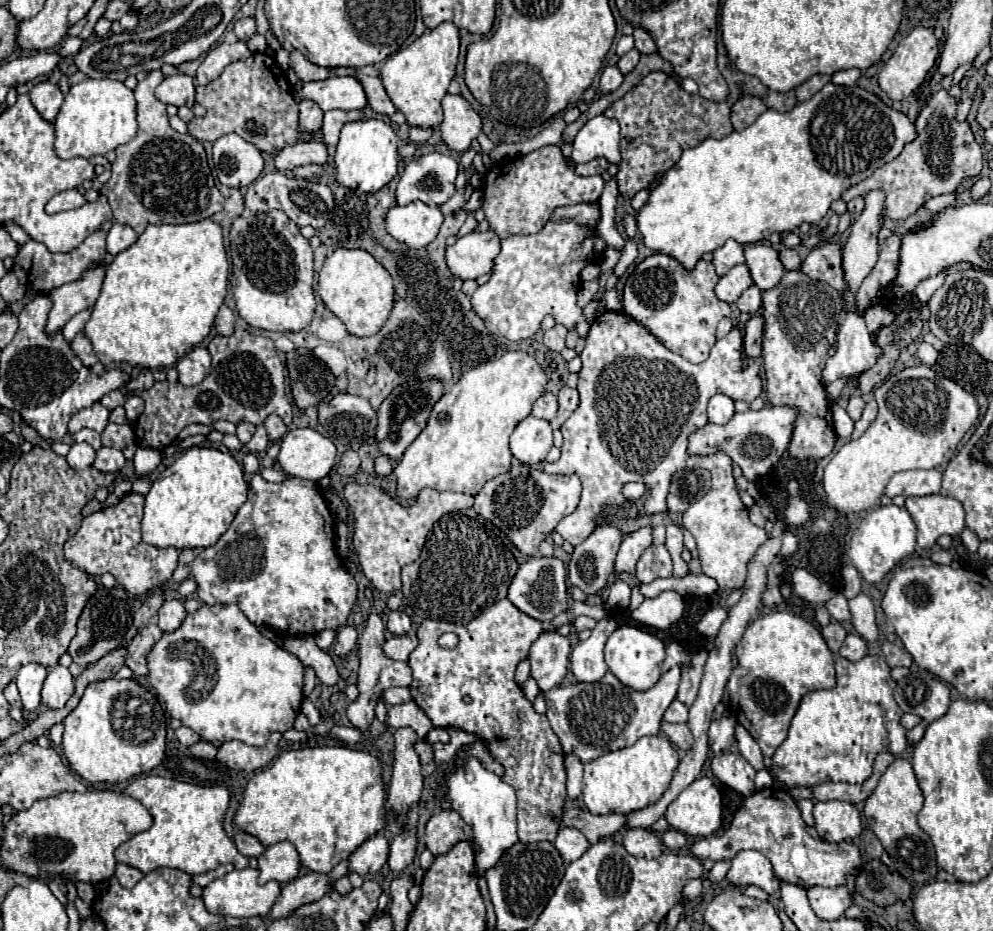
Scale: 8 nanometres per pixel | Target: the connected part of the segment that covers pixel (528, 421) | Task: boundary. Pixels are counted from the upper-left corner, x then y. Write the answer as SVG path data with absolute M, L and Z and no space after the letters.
M528 415L518 423L514 433L510 435L510 451L512 455L528 465L536 467L546 459L546 453L552 447L552 427L548 421Z

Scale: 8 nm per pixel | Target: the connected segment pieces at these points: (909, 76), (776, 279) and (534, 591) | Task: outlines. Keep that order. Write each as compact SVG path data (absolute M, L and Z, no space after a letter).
M926 27L912 29L898 43L898 47L892 53L892 57L880 69L880 73L878 73L880 89L886 91L890 95L890 99L894 99L894 101L900 101L900 99L908 97L912 91L916 91L920 87L920 83L924 81L928 71L934 67L936 59L938 59L938 39L934 37L934 31L926 29Z
M746 245L744 249L746 265L750 269L752 281L760 291L768 291L776 287L784 275L784 267L778 259L778 251L770 245Z
M542 555L528 557L526 563L520 565L518 573L514 575L514 579L512 579L510 587L508 587L508 599L516 609L530 615L532 619L538 619L540 623L544 623L544 627L548 627L550 621L556 615L560 615L562 611L568 609L568 595L566 595L568 585L566 585L566 579L568 579L568 569L566 569L562 559L558 559L558 557L542 557Z

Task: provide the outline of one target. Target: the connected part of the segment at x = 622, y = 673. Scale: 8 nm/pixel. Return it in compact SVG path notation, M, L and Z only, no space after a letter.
M622 625L618 627L606 641L606 647L604 647L604 657L606 657L606 665L608 669L630 689L636 689L636 691L646 691L650 687L656 685L656 681L660 679L660 665L664 661L664 643L638 629L638 627L632 627L632 625Z

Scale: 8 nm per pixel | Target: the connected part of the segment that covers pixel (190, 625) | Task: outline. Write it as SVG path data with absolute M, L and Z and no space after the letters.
M202 603L198 611L186 615L186 619L182 621L182 625L176 631L164 633L154 643L154 647L148 653L146 661L148 661L148 681L150 681L150 687L152 687L154 695L164 701L168 713L174 719L180 719L182 725L186 725L192 731L196 731L204 741L220 741L220 743L224 743L224 741L230 741L230 739L238 739L238 741L242 741L246 745L262 747L268 741L270 733L274 733L274 731L284 733L286 729L292 729L292 725L294 725L294 721L296 721L296 717L300 713L300 705L302 705L302 699L304 699L304 695L302 695L302 687L304 687L304 665L302 665L302 661L296 655L290 655L286 649L278 647L268 637L264 637L258 631L258 627L254 623L250 623L234 603L232 605L206 605L206 603Z

